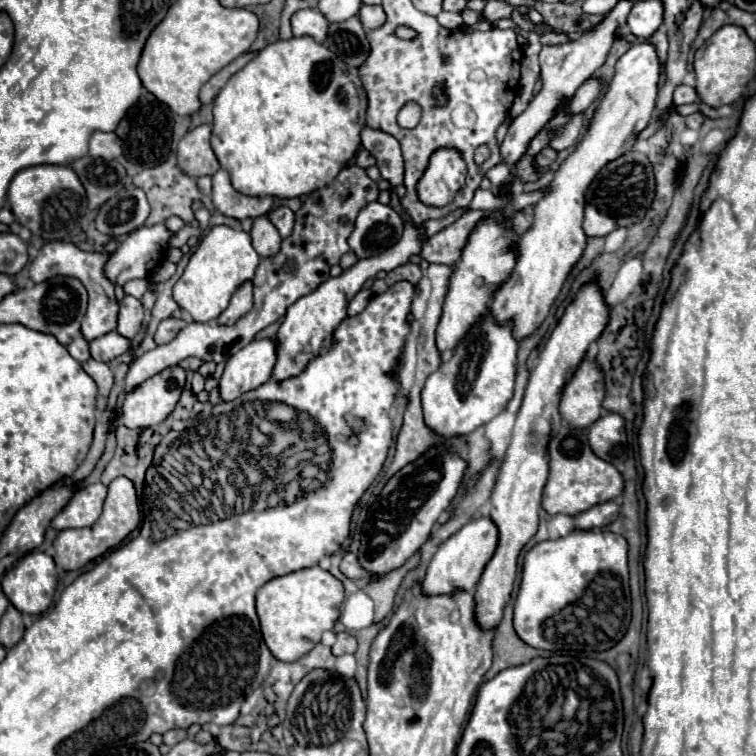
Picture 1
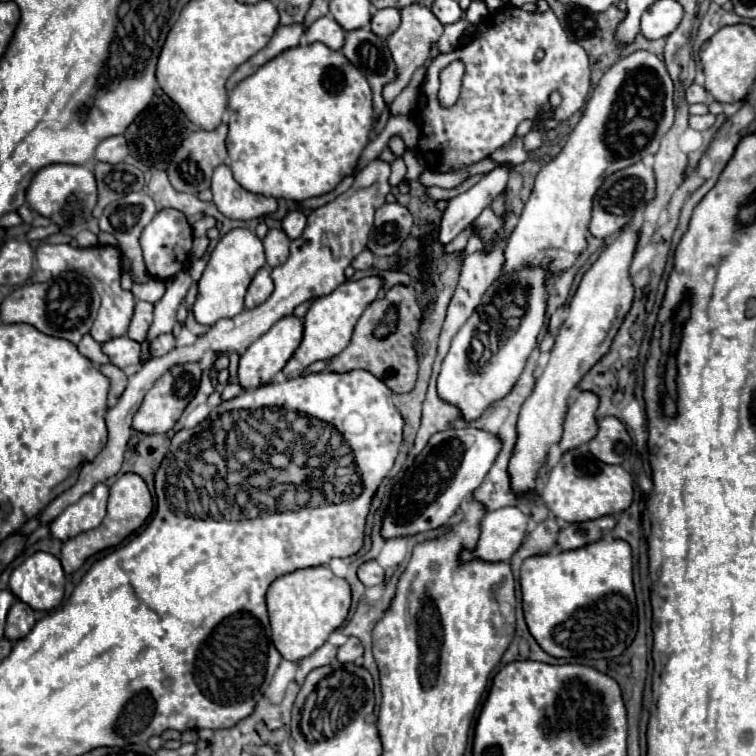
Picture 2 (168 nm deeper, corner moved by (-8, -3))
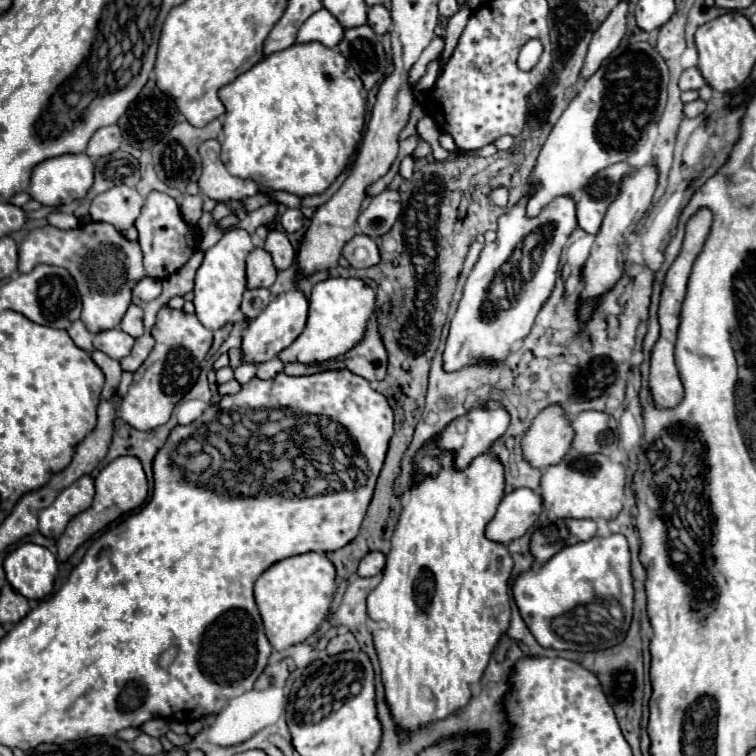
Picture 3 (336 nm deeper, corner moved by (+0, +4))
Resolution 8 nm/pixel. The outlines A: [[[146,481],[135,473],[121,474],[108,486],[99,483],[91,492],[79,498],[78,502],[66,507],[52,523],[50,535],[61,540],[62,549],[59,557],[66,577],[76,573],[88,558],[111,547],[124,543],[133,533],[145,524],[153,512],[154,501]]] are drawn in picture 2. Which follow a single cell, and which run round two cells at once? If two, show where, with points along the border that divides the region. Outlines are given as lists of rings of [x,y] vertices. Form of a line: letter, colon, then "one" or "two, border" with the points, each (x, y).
A: two, border (109, 486), (106, 513), (99, 524), (66, 539), (63, 543)

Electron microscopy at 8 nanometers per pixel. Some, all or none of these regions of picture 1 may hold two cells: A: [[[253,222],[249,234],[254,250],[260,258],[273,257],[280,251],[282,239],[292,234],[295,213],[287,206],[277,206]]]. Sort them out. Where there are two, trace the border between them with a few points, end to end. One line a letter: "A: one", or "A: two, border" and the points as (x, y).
A: two, border (265, 215), (273, 227), (283, 237)

